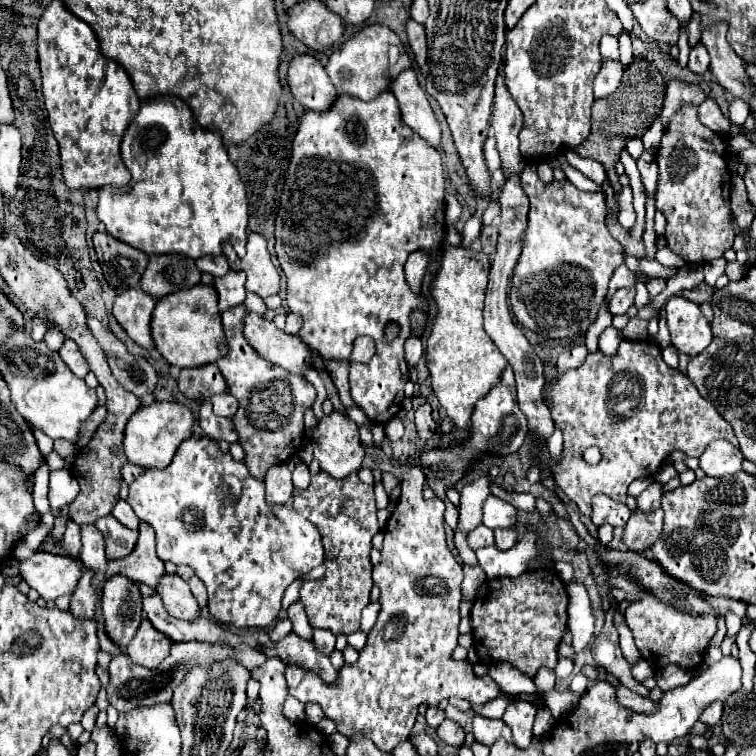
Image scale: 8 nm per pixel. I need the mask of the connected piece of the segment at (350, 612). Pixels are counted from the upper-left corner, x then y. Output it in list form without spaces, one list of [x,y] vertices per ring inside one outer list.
[[[326,472],[312,476],[306,490],[294,490],[292,508],[310,520],[322,536],[326,574],[320,580],[300,586],[300,602],[306,608],[312,628],[326,628],[334,636],[360,630],[360,612],[370,602],[372,588],[372,536],[380,530],[372,486],[358,480],[352,472],[346,478],[332,478]]]

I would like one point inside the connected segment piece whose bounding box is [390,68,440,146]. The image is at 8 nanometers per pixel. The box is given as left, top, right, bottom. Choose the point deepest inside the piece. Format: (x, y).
(414, 108)

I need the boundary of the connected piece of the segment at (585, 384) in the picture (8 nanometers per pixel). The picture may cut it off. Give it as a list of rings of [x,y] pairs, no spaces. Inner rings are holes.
[[[622,340],[614,356],[606,356],[600,350],[588,354],[584,364],[576,370],[568,370],[564,374],[556,372],[556,364],[544,366],[544,390],[542,398],[550,408],[554,426],[562,430],[564,449],[562,460],[554,460],[552,456],[544,460],[544,468],[552,472],[558,488],[578,506],[578,510],[590,516],[590,498],[594,494],[606,494],[616,502],[626,502],[626,490],[630,482],[636,478],[652,478],[660,468],[668,454],[680,450],[688,456],[700,456],[708,442],[716,438],[724,438],[738,446],[732,426],[716,412],[716,408],[700,396],[688,376],[680,370],[670,368],[662,360],[660,346],[652,340]],[[590,446],[598,446],[602,452],[602,460],[596,466],[590,466],[582,460],[582,452]]]

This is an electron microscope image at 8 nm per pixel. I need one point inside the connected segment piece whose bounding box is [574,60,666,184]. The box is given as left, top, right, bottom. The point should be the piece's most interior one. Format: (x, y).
(629, 111)

